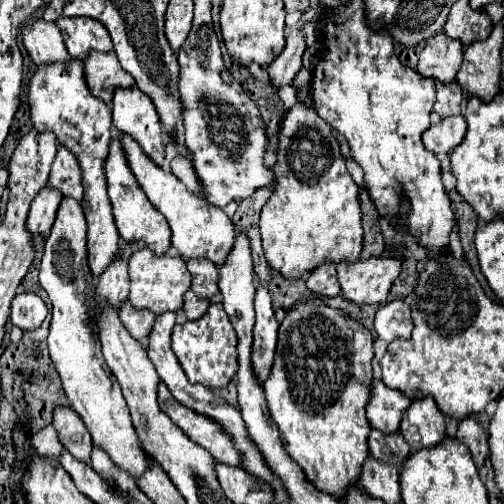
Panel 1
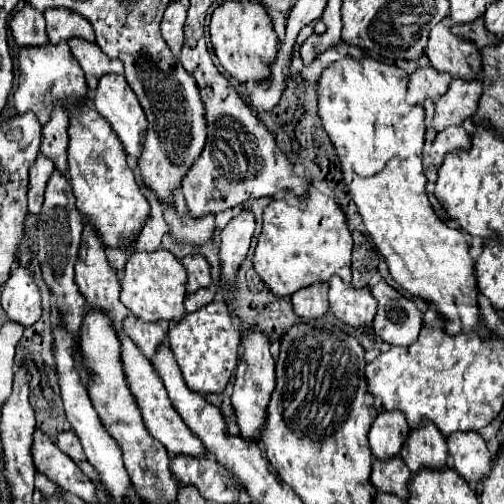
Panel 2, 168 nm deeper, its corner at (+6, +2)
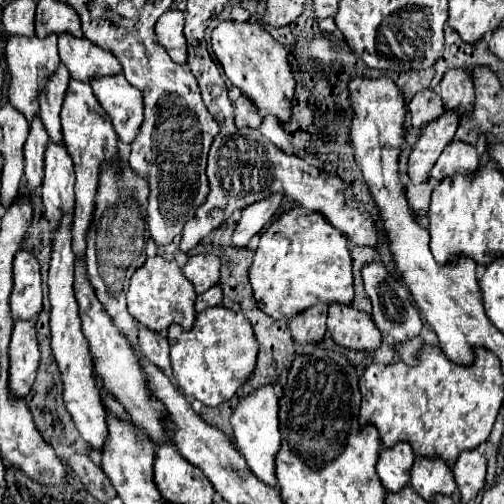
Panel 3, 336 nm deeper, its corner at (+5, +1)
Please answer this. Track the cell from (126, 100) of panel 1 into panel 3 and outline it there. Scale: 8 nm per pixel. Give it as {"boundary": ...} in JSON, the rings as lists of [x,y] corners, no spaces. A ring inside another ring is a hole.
{"boundary":[[[123,74],[95,78],[91,80],[91,88],[103,110],[111,116],[119,140],[131,144],[131,138],[143,122],[143,102],[139,90],[131,88]]]}

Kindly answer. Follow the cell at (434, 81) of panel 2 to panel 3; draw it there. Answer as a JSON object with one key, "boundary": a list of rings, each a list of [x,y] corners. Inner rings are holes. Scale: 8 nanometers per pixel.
{"boundary":[[[423,90],[409,102],[409,114],[411,126],[423,130],[429,122],[437,120],[443,114],[443,104],[439,104],[439,96],[433,90]]]}

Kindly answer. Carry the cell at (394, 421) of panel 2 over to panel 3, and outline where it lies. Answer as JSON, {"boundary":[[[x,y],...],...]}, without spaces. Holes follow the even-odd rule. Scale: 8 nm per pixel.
{"boundary":[[[397,444],[395,448],[383,448],[377,462],[377,474],[387,492],[399,492],[411,484],[411,466],[415,462],[413,448],[409,444]]]}

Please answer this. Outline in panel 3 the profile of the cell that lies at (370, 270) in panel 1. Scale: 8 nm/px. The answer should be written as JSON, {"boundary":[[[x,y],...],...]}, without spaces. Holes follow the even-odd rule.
{"boundary":[[[331,304],[327,318],[327,332],[335,344],[351,350],[371,352],[381,346],[381,334],[371,316],[351,306]]]}

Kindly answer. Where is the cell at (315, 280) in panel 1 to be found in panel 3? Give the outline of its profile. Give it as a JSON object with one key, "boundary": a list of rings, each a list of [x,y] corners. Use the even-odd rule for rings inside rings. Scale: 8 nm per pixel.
{"boundary":[[[315,304],[311,306],[311,310],[293,316],[289,322],[289,330],[295,344],[321,342],[327,332],[325,322],[327,322],[327,304]]]}

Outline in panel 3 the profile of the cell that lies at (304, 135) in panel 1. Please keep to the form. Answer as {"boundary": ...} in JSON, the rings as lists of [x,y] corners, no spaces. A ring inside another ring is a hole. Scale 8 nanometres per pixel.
{"boundary":[[[283,214],[261,236],[259,248],[249,268],[253,298],[273,320],[293,318],[317,302],[353,302],[353,274],[347,236],[333,228],[321,214]],[[311,224],[311,226],[305,226]]]}

